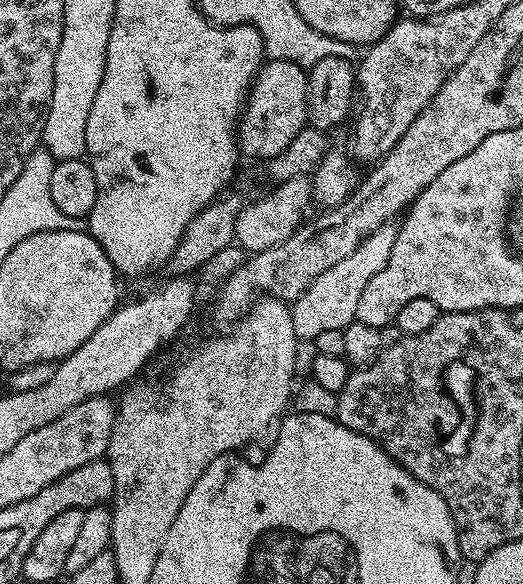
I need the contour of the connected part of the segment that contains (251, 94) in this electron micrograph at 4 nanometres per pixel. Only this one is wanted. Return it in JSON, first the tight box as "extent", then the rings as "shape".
{"extent":[237,59,309,160],"shape":[[[268,59],[253,75],[247,97],[237,119],[237,148],[249,158],[268,160],[278,156],[307,125],[309,116],[309,75],[306,67],[291,60]]]}

